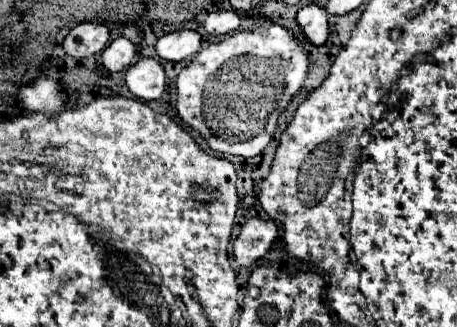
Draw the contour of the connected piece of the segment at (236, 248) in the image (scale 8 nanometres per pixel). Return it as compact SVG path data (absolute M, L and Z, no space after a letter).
M261 218L247 220L247 224L241 226L237 240L233 242L231 258L235 266L249 268L255 262L259 262L267 254L267 250L273 246L275 238L277 238L275 222L261 220Z

